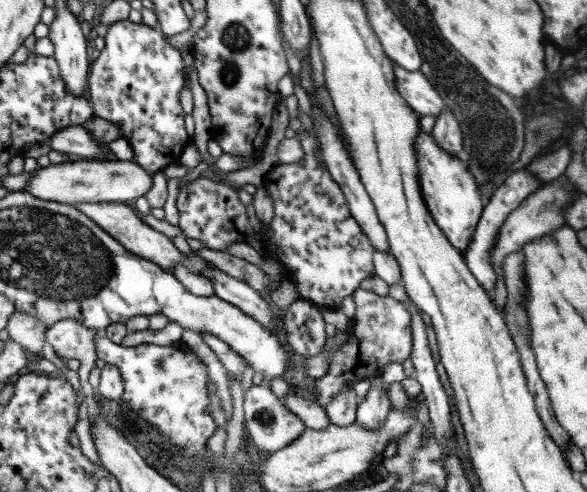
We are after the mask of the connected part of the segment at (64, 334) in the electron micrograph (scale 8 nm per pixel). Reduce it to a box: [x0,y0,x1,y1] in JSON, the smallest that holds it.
[47,318,102,407]

